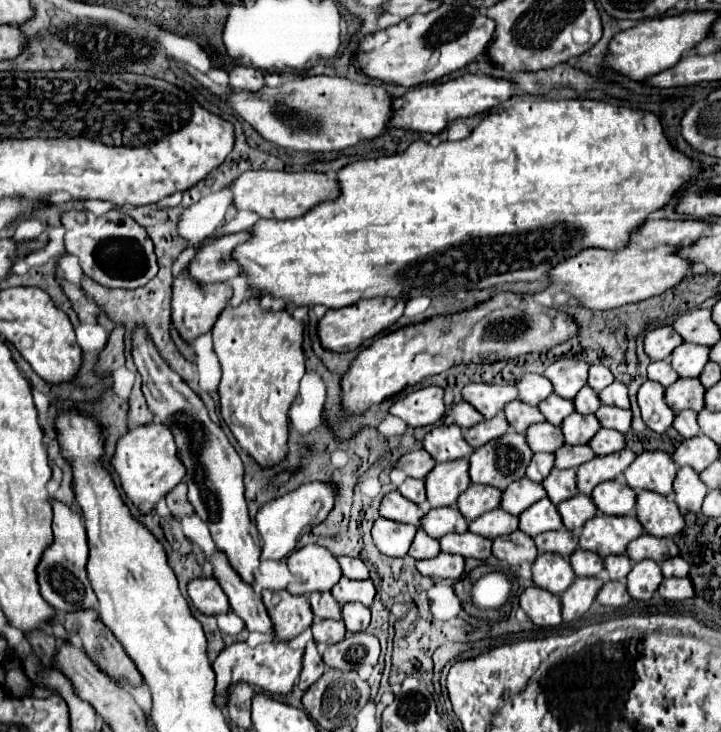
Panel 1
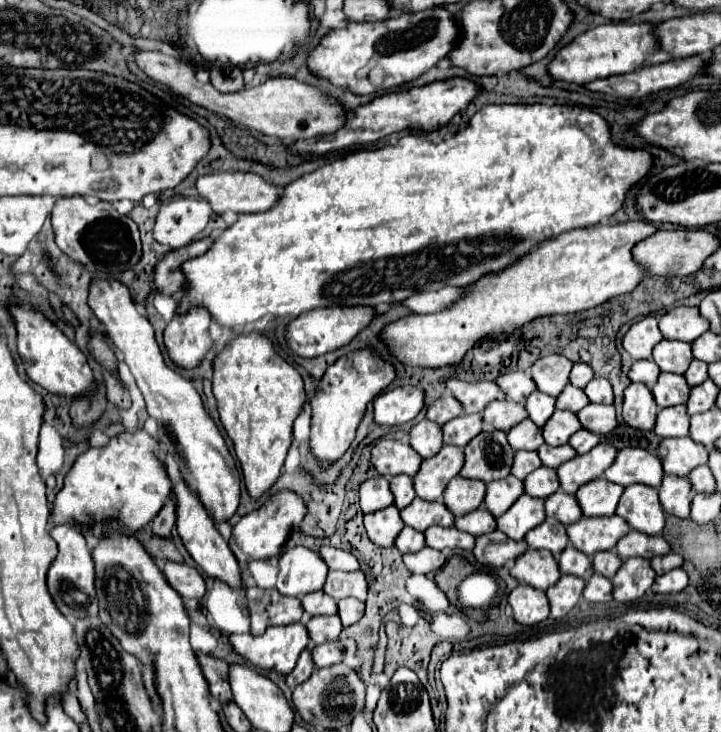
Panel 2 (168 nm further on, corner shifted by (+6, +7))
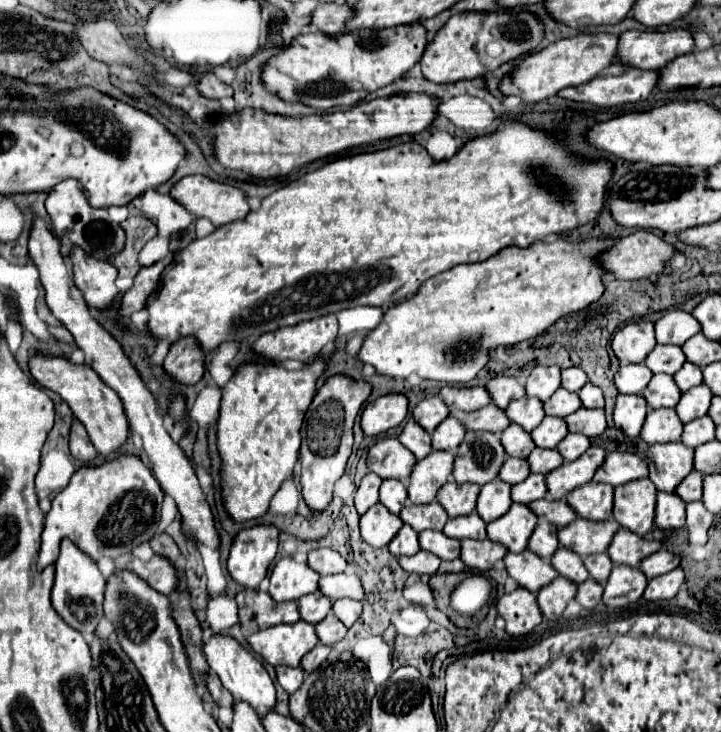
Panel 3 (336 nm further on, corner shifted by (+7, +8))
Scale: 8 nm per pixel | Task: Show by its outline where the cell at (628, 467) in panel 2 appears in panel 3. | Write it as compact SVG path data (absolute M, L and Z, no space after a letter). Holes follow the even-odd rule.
M611 452L607 454L603 466L595 472L593 480L605 482L611 486L621 486L625 482L647 478L647 476L649 476L647 460L631 452Z

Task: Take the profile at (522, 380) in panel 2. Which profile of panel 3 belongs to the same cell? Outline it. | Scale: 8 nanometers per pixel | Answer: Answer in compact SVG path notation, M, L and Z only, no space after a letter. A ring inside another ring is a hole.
M495 376L487 382L485 386L493 398L493 402L499 408L507 408L513 400L519 400L525 396L525 388L517 382L517 378L513 376Z

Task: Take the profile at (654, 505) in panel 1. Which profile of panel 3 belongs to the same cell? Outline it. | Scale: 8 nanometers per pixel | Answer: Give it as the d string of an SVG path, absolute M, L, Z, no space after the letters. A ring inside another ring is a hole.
M649 478L617 486L613 518L623 528L629 528L639 536L649 534L653 530L653 518L655 518L655 496L657 488L653 488Z

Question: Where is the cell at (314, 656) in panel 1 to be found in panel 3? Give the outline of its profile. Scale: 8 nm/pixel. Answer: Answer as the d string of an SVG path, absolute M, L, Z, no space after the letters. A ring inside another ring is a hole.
M287 666L277 668L277 682L283 686L287 694L293 694L303 684L303 676L305 672L301 670L301 666L299 668L287 668Z

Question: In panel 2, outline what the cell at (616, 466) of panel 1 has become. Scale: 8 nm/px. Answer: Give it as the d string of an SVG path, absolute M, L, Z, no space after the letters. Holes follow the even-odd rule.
M596 445L592 451L584 455L576 455L574 459L566 461L556 469L560 489L568 495L574 495L578 487L582 487L588 481L594 481L604 475L610 463L614 463L616 449L612 445Z

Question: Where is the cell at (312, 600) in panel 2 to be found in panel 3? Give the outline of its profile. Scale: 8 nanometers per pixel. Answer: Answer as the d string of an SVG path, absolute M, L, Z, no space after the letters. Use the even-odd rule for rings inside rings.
M311 592L307 596L299 598L299 612L305 622L317 624L331 612L331 600L327 596L321 596L321 592Z

